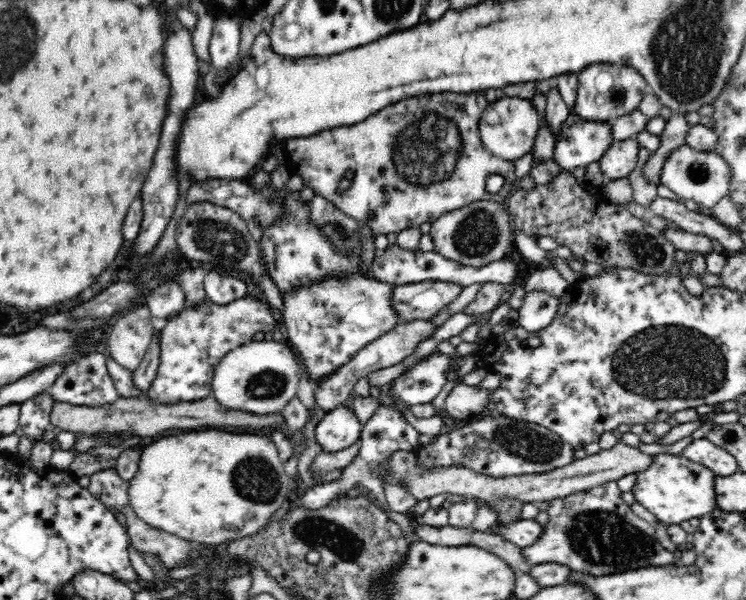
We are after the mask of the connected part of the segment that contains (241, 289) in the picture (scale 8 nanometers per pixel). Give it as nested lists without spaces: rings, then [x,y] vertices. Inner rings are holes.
[[[211,268],[203,282],[206,296],[218,304],[226,304],[248,295],[248,285],[242,277]]]

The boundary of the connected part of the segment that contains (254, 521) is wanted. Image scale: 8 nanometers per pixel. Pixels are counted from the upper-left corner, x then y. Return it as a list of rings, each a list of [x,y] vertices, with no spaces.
[[[211,428],[200,430],[202,432],[186,430],[180,435],[163,437],[142,448],[138,470],[128,483],[128,499],[134,512],[158,530],[200,544],[219,545],[232,541],[230,538],[236,540],[258,533],[268,524],[272,512],[282,506],[292,481],[285,474],[276,446],[270,438],[252,431],[230,434]]]

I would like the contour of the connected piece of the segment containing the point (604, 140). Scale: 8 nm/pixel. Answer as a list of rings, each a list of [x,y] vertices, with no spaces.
[[[570,113],[555,136],[553,161],[563,172],[600,160],[612,144],[610,125],[608,122],[590,122]]]

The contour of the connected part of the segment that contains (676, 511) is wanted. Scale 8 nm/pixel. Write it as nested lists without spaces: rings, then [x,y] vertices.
[[[654,454],[652,464],[640,472],[632,492],[636,501],[664,524],[679,525],[685,520],[702,518],[717,508],[714,472],[698,462],[691,462],[683,455]]]

